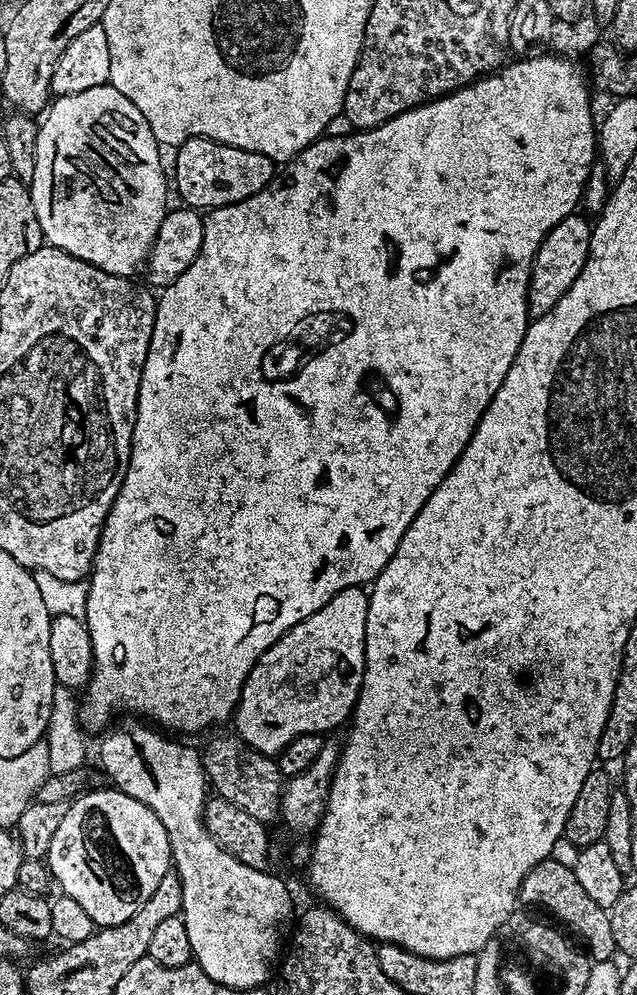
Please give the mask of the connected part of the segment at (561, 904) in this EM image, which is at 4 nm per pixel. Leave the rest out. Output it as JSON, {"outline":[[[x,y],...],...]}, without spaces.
{"outline":[[[554,856],[544,859],[534,866],[520,887],[519,901],[530,906],[538,906],[548,910],[562,921],[570,924],[585,940],[588,946],[587,955],[595,963],[608,961],[615,957],[616,943],[611,929],[609,911],[591,900],[583,889],[572,868],[558,862]]]}

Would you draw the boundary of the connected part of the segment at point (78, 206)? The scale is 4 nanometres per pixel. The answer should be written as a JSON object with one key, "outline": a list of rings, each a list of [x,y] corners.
{"outline":[[[111,84],[94,86],[94,90],[82,90],[82,94],[70,94],[69,96],[56,96],[49,103],[42,119],[39,121],[40,133],[38,134],[38,162],[34,162],[34,178],[30,185],[32,201],[34,202],[34,214],[38,214],[38,222],[42,226],[42,234],[45,241],[53,248],[60,248],[66,254],[78,258],[82,262],[90,262],[98,266],[98,270],[106,270],[106,274],[115,276],[135,277],[136,271],[143,269],[148,263],[148,257],[152,255],[152,245],[156,242],[156,235],[162,226],[164,217],[169,211],[168,192],[170,196],[170,180],[164,177],[160,169],[161,145],[156,143],[154,134],[150,130],[150,122],[142,118],[142,110],[126,98],[118,90],[114,90]]]}

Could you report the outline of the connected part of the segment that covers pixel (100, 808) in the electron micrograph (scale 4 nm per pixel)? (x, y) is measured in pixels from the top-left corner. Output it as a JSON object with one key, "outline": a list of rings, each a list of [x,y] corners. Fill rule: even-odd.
{"outline":[[[105,786],[94,792],[85,792],[84,795],[77,797],[68,804],[66,818],[62,818],[62,823],[58,825],[58,830],[54,830],[54,839],[50,841],[50,850],[46,857],[46,863],[51,879],[55,883],[56,880],[60,883],[59,891],[63,895],[74,898],[74,902],[81,904],[82,910],[86,910],[86,914],[90,914],[92,923],[96,928],[118,926],[118,922],[126,922],[126,918],[131,918],[133,914],[138,914],[138,910],[142,910],[142,906],[146,906],[150,894],[154,894],[154,890],[158,890],[158,882],[162,882],[162,878],[169,875],[170,869],[173,867],[170,838],[168,837],[166,826],[162,826],[162,822],[158,822],[158,814],[154,814],[154,810],[150,810],[150,806],[138,802],[138,798],[130,798],[130,794],[120,791],[115,786]]]}

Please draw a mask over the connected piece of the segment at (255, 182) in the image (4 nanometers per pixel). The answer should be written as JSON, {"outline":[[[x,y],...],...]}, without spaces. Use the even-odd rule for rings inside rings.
{"outline":[[[205,136],[190,138],[185,144],[179,145],[175,152],[175,195],[177,192],[187,207],[197,210],[211,210],[242,202],[262,191],[278,172],[277,165],[270,158],[266,158],[266,154],[235,148]]]}

